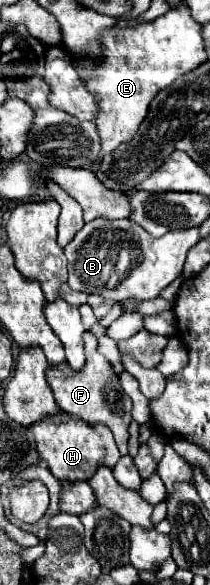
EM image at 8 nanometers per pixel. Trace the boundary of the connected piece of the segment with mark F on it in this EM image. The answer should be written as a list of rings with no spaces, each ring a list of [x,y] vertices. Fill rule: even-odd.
[[[85,332],[85,356],[87,356],[87,364],[81,372],[71,370],[69,364],[63,364],[59,368],[49,368],[47,370],[47,384],[53,390],[55,402],[59,404],[59,408],[73,416],[73,418],[81,418],[83,422],[95,426],[95,424],[105,424],[113,436],[115,442],[119,446],[119,452],[125,456],[127,454],[127,440],[129,440],[129,424],[133,422],[131,418],[131,398],[121,390],[119,386],[119,378],[117,374],[111,370],[109,362],[97,352],[97,340]]]

